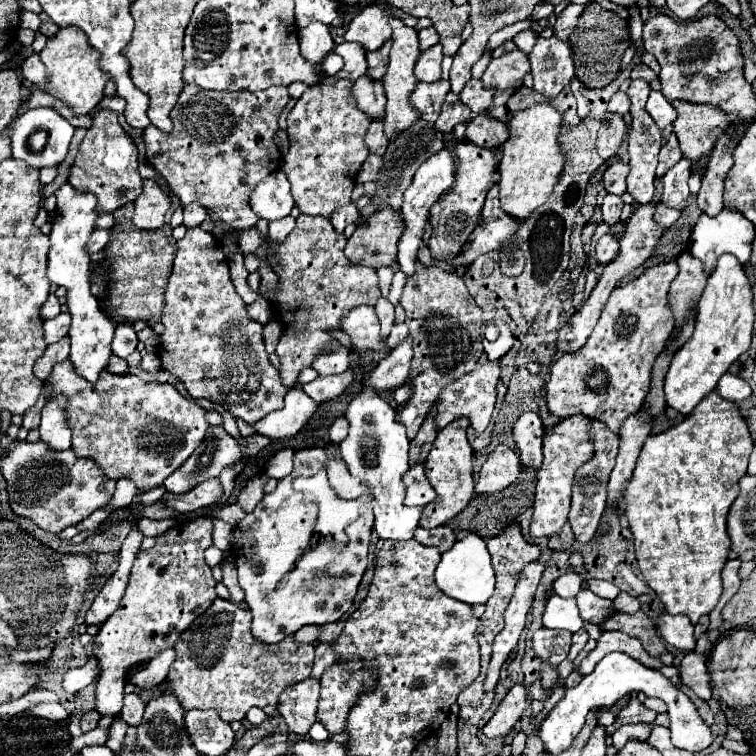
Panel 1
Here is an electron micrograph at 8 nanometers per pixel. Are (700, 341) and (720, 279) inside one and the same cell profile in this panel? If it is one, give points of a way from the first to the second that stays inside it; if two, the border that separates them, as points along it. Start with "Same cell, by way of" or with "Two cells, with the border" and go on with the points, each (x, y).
Same cell, by way of (718, 310)

